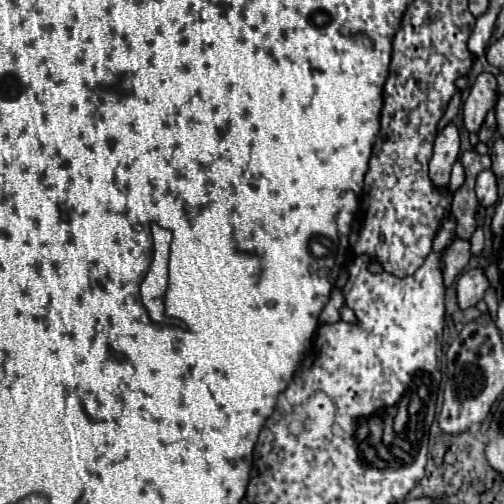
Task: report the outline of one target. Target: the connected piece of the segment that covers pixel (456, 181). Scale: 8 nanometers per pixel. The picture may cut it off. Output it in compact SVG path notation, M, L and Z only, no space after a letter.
M458 161L458 163L454 165L454 169L452 169L452 177L450 177L450 185L448 185L448 187L450 187L450 191L454 193L462 183L464 183L464 169L462 169L462 163Z

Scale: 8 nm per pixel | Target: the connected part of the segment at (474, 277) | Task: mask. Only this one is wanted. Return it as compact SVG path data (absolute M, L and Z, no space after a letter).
M470 269L460 275L458 279L458 303L462 309L474 307L486 293L488 289L488 277L484 269Z

